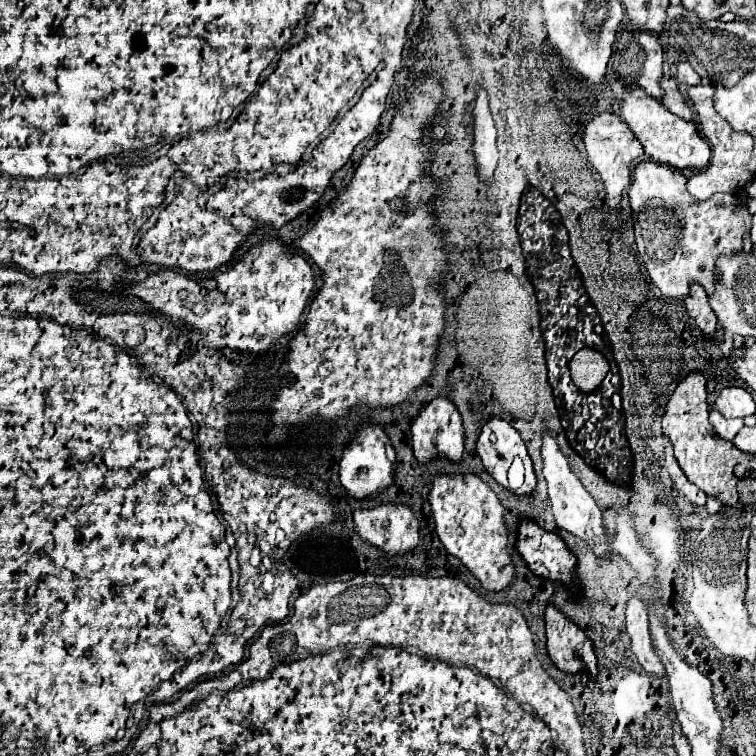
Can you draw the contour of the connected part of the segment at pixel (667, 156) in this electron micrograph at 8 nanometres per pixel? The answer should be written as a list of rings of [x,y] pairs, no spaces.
[[[641,87],[625,89],[623,105],[619,111],[621,111],[621,117],[625,119],[625,123],[635,133],[635,137],[641,141],[645,153],[653,161],[675,167],[675,169],[705,169],[709,165],[711,149],[705,143],[705,139],[699,135],[697,125],[691,121],[685,121],[681,117],[675,117],[657,99],[649,97]]]

